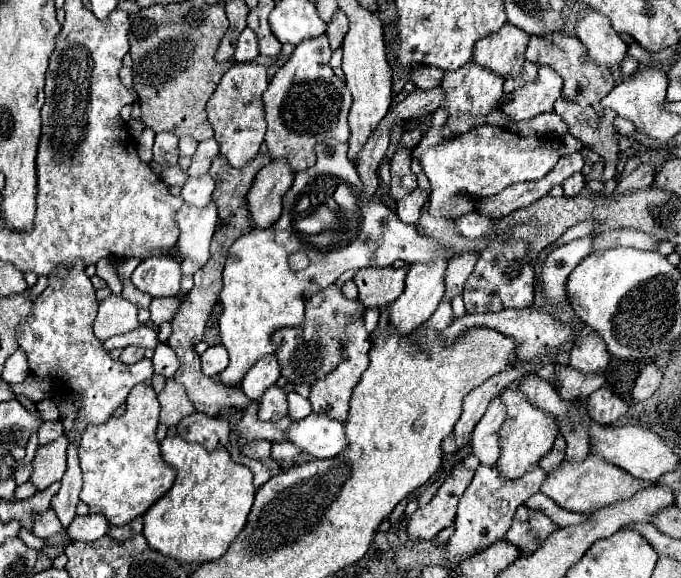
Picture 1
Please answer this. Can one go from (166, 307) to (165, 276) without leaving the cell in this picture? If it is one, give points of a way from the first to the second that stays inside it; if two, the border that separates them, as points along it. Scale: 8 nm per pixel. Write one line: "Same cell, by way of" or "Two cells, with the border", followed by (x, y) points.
Two cells, with the border (153, 298), (162, 298), (165, 296), (180, 297)

